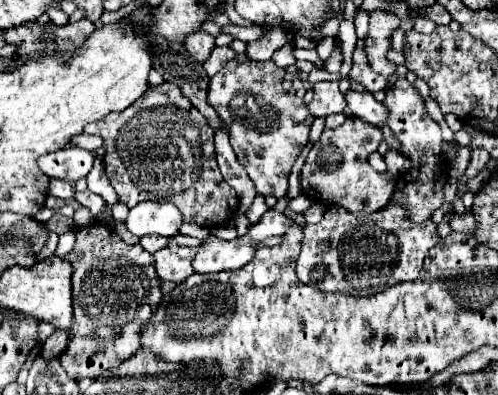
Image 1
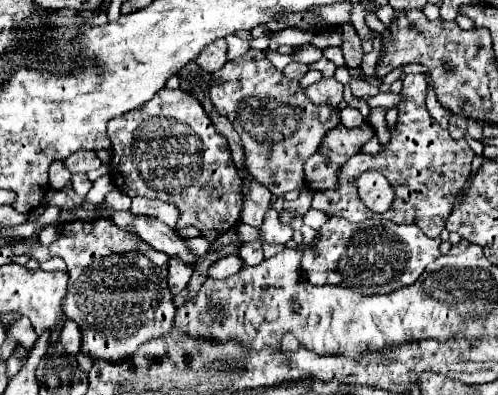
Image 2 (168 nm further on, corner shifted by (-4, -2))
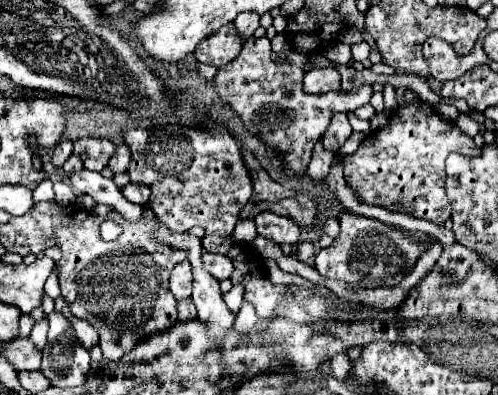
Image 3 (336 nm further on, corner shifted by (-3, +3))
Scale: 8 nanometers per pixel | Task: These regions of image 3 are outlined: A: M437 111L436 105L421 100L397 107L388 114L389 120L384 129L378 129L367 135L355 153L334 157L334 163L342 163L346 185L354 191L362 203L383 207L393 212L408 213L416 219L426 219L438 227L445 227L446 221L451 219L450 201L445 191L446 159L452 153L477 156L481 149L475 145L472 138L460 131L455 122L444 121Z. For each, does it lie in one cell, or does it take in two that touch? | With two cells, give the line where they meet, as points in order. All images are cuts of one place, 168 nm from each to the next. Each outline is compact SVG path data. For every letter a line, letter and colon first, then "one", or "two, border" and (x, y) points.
A: one

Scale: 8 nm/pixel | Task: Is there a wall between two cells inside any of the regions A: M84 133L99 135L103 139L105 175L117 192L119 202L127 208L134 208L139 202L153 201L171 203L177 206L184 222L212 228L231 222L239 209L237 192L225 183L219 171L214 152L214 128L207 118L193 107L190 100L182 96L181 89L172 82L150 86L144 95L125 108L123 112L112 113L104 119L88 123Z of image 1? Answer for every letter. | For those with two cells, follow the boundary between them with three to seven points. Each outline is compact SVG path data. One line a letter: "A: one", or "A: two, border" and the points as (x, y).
A: one

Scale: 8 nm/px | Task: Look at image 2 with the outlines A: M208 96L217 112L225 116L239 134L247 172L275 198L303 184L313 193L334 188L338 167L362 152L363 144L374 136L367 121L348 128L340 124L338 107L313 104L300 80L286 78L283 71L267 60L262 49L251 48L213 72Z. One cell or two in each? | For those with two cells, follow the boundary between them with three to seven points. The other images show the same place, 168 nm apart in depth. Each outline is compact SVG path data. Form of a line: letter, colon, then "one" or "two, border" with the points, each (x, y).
A: two, border (339, 123), (322, 138), (318, 147), (304, 162), (304, 183)

